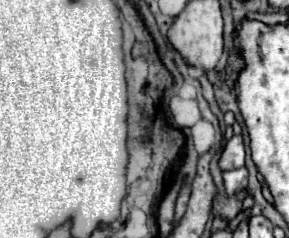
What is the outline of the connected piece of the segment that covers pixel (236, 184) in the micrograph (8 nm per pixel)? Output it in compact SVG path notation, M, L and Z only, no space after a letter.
M236 168L236 170L226 170L224 172L224 186L226 194L238 194L248 186L248 170L246 168Z

